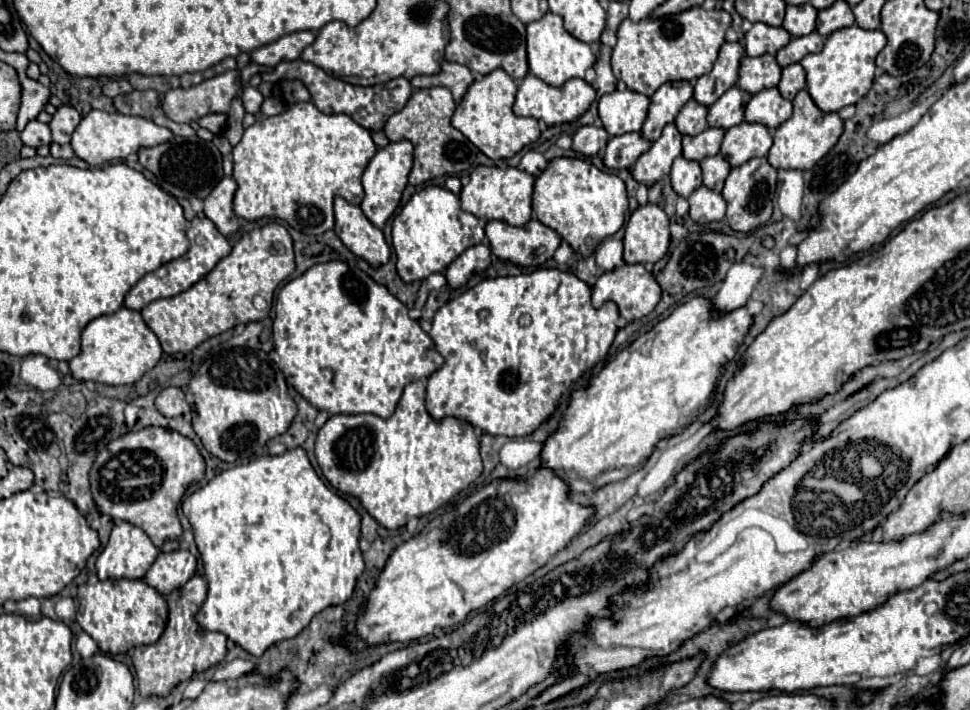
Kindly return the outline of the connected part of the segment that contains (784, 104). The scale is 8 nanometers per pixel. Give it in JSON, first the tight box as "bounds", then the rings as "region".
{"bounds":[744,87,792,129],"region":[[[776,87],[762,89],[760,93],[752,95],[744,115],[748,123],[760,123],[768,129],[776,129],[792,115],[792,103],[784,99]]]}

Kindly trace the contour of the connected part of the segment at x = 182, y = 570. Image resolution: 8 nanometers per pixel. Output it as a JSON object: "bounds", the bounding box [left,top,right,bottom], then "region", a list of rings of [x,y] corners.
{"bounds":[144,551,196,595],"region":[[[190,551],[160,553],[154,565],[148,569],[144,581],[152,585],[160,595],[168,595],[172,589],[184,585],[196,571],[196,557]]]}

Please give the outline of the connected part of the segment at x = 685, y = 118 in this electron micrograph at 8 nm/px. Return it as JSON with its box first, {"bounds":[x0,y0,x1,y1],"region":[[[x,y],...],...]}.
{"bounds":[676,99,708,135],"region":[[[690,99],[684,107],[682,107],[682,111],[678,113],[678,117],[676,117],[676,127],[678,127],[678,131],[682,133],[682,135],[698,135],[698,133],[702,133],[706,127],[708,127],[708,123],[706,123],[706,113],[708,113],[708,109],[704,107],[704,105],[700,105],[700,103],[696,103],[694,99]]]}

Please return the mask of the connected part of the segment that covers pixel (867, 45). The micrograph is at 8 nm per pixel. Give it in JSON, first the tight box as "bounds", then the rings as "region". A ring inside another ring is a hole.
{"bounds":[800,25,886,113],"region":[[[852,25],[846,29],[838,29],[830,37],[826,37],[826,45],[820,53],[804,57],[800,65],[806,71],[806,91],[810,93],[816,107],[824,113],[832,113],[840,111],[846,105],[854,105],[860,97],[864,97],[874,81],[874,59],[884,45],[886,35],[880,29],[866,31],[858,25]]]}

